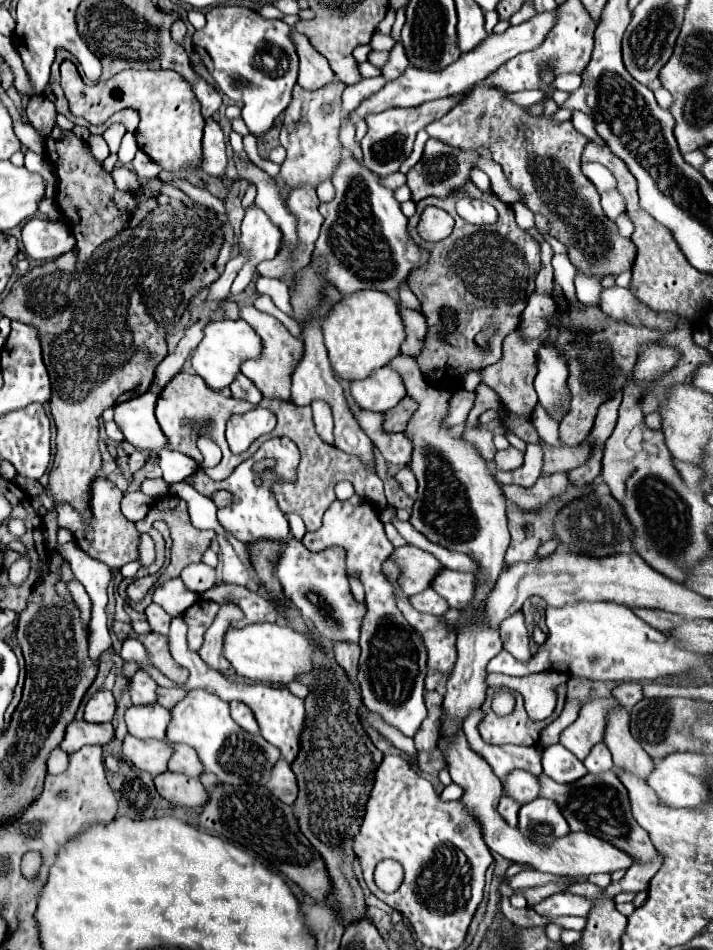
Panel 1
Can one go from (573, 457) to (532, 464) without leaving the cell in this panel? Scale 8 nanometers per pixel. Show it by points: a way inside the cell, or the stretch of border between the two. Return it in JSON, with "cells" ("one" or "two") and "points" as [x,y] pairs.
{"cells":"two","points":[[537,443],[537,445],[540,445],[541,451],[543,452],[543,466],[540,477]]}

